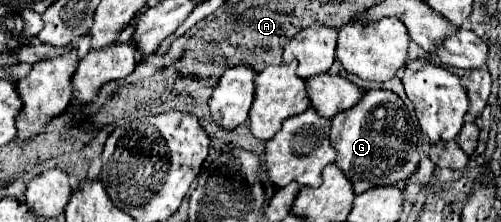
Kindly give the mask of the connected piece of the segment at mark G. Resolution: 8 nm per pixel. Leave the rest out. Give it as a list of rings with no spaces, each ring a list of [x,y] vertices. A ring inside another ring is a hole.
[[[367,90],[353,108],[339,112],[331,120],[329,136],[331,136],[331,144],[337,152],[337,160],[333,164],[337,164],[337,168],[341,168],[341,172],[345,172],[345,176],[349,176],[349,182],[353,184],[355,194],[361,194],[367,188],[403,182],[403,180],[411,178],[419,168],[417,142],[421,136],[421,128],[417,124],[417,116],[409,112],[405,102],[397,94],[393,94],[393,92],[387,94],[387,92],[389,90]]]

